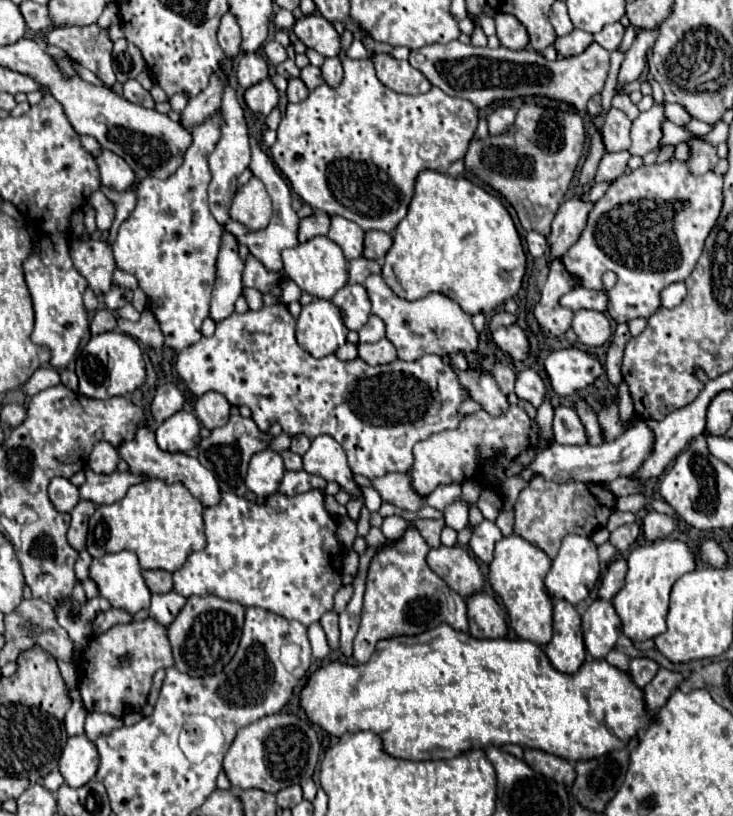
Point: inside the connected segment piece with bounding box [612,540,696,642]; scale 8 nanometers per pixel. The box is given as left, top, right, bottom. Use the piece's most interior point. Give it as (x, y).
(642, 604)

